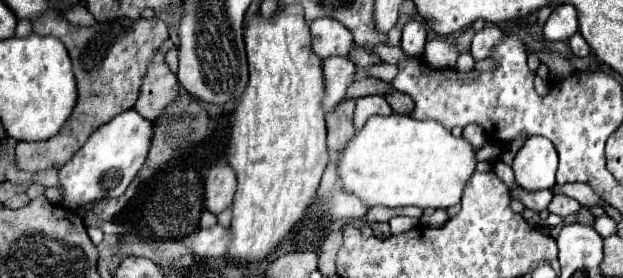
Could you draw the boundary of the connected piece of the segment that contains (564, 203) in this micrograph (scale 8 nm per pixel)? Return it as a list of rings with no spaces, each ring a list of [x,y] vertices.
[[[554,195],[552,203],[550,203],[550,213],[556,213],[556,215],[572,215],[572,213],[578,213],[580,211],[580,203],[576,199],[570,199],[568,195]]]

